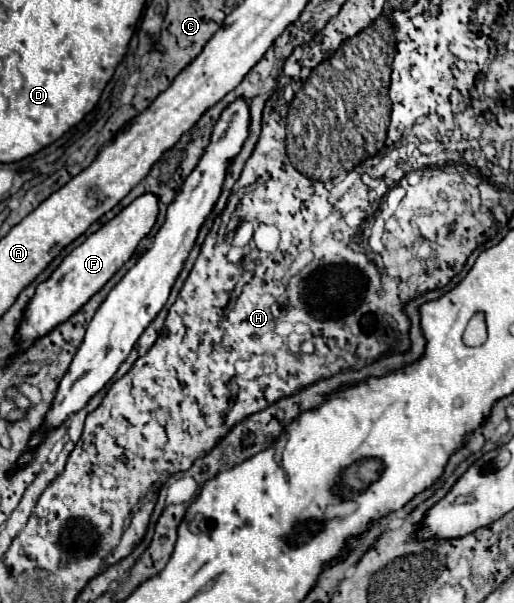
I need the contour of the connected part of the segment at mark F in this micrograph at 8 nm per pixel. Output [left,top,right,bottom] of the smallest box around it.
[19,193,159,347]

